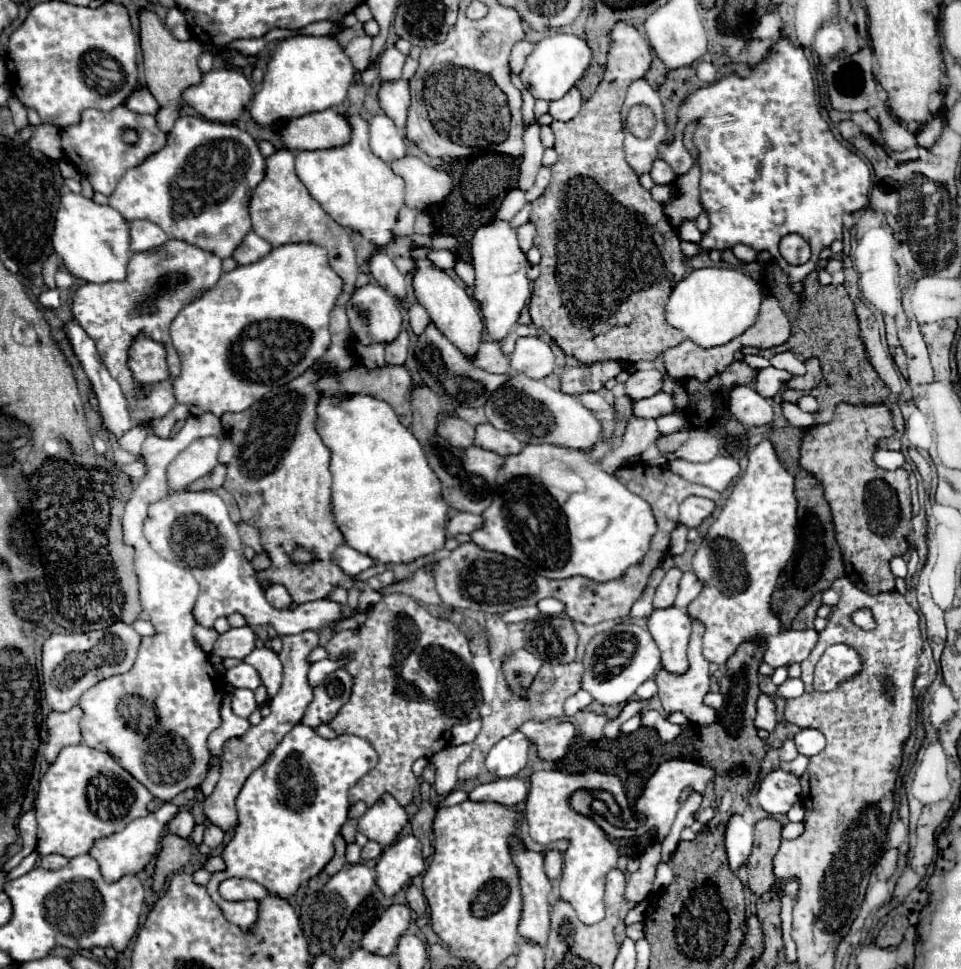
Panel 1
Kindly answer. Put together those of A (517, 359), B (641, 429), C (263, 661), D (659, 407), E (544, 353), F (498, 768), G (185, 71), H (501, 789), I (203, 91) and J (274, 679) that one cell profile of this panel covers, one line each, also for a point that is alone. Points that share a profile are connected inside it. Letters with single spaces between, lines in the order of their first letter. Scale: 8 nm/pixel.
A E
B
C J
D
F
G
H
I

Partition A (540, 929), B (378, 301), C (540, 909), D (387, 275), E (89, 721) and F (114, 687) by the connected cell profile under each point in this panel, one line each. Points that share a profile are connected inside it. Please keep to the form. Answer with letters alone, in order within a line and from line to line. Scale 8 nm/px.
A C
B
D
E F

